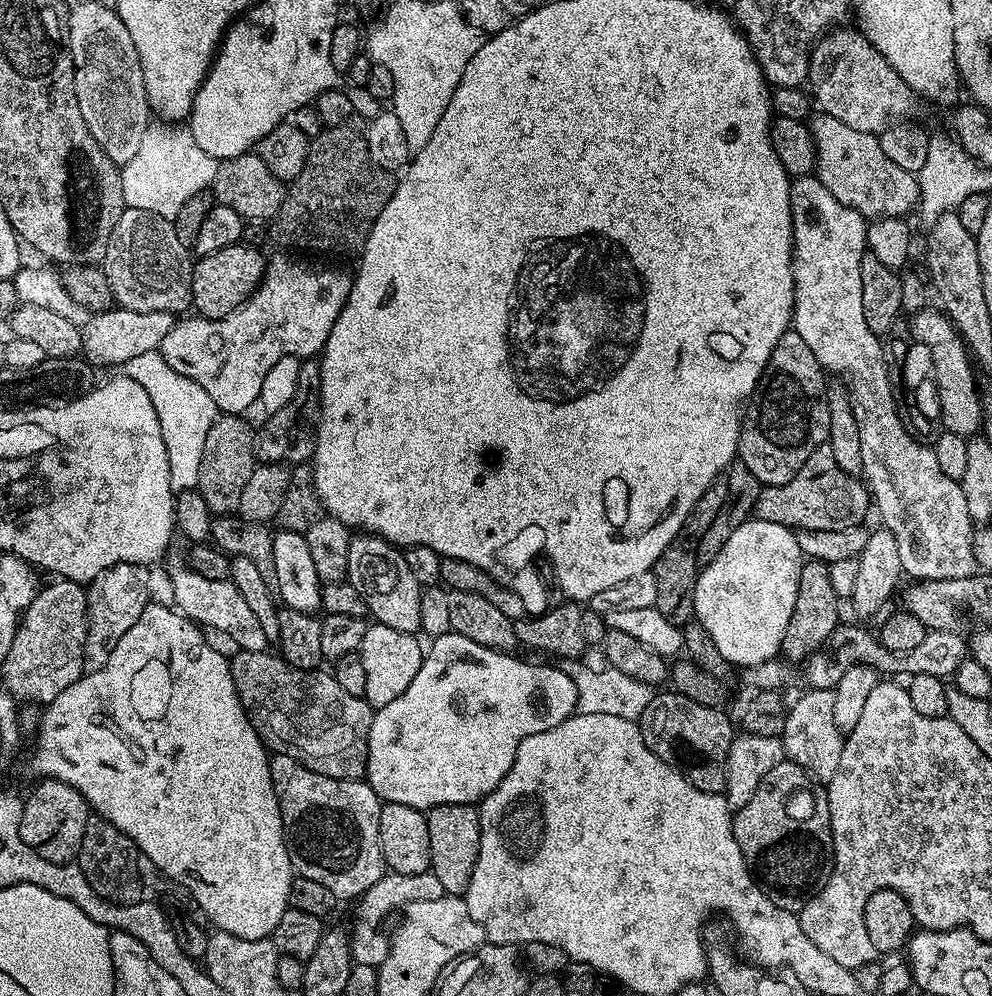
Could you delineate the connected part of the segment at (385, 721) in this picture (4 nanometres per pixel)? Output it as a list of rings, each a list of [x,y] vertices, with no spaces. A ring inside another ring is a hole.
[[[449,631],[444,636],[435,637],[430,644],[432,645],[427,645],[424,661],[418,674],[414,674],[414,682],[410,682],[410,686],[406,686],[404,693],[399,698],[394,698],[394,702],[375,709],[368,739],[366,783],[372,787],[374,794],[378,794],[381,801],[386,804],[414,806],[421,810],[443,804],[479,805],[484,797],[495,790],[498,782],[502,782],[502,778],[506,778],[510,766],[514,766],[514,754],[518,750],[522,738],[530,738],[530,734],[542,734],[542,730],[550,730],[554,726],[558,726],[567,716],[576,712],[576,687],[570,677],[564,673],[563,667],[551,668],[548,664],[531,664],[528,660],[519,660],[516,654],[495,652],[492,648],[478,646],[478,642],[470,642],[470,638],[462,638],[462,634],[454,631]]]

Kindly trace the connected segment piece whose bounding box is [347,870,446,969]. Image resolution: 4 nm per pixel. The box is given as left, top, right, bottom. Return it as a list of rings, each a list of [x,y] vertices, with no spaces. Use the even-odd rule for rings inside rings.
[[[431,870],[422,874],[398,874],[388,872],[370,890],[366,890],[363,896],[355,901],[356,917],[352,920],[352,936],[347,937],[348,949],[352,951],[355,963],[362,966],[370,966],[379,969],[386,960],[388,945],[390,943],[390,928],[387,928],[388,915],[391,912],[399,913],[414,902],[434,902],[434,898],[442,898],[446,893],[442,890],[442,882],[434,878]]]

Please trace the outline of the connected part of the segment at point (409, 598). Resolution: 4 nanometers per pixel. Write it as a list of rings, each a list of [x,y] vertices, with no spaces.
[[[355,533],[348,541],[347,583],[360,594],[367,613],[379,624],[402,633],[421,629],[421,596],[423,585],[411,573],[401,549],[372,533]]]

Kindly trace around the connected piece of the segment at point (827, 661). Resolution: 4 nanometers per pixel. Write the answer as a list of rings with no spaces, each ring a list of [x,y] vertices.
[[[841,623],[826,638],[824,645],[815,649],[807,657],[808,665],[804,668],[805,685],[808,688],[835,689],[836,684],[846,674],[850,666],[865,664],[870,666],[877,674],[896,674],[892,672],[908,672],[909,677],[918,674],[932,674],[941,678],[948,678],[955,673],[956,667],[969,655],[970,644],[967,639],[963,640],[960,632],[947,632],[946,630],[925,631],[922,642],[914,646],[909,652],[895,652],[886,650],[886,646],[880,644],[879,635],[867,632],[856,624]]]

